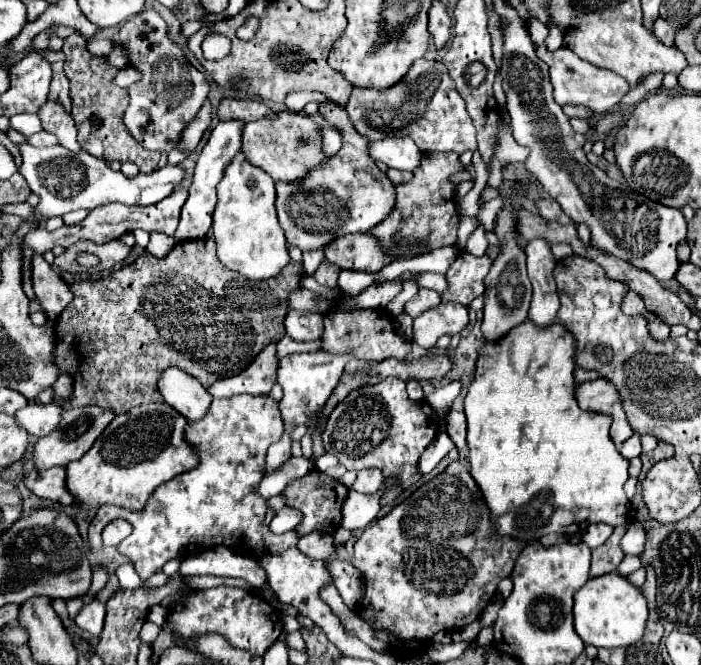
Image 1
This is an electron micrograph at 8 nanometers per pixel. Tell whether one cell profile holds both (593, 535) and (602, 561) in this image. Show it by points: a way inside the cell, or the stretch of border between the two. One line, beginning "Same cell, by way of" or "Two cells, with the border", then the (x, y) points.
Two cells, with the border (592, 550), (597, 549), (597, 547), (600, 547), (601, 545), (604, 545), (605, 541), (608, 541), (608, 538), (613, 534), (614, 528)

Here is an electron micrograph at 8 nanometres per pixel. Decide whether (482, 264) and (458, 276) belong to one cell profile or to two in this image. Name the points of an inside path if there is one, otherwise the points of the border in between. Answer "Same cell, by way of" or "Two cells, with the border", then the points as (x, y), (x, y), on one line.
Same cell, by way of (468, 267)

